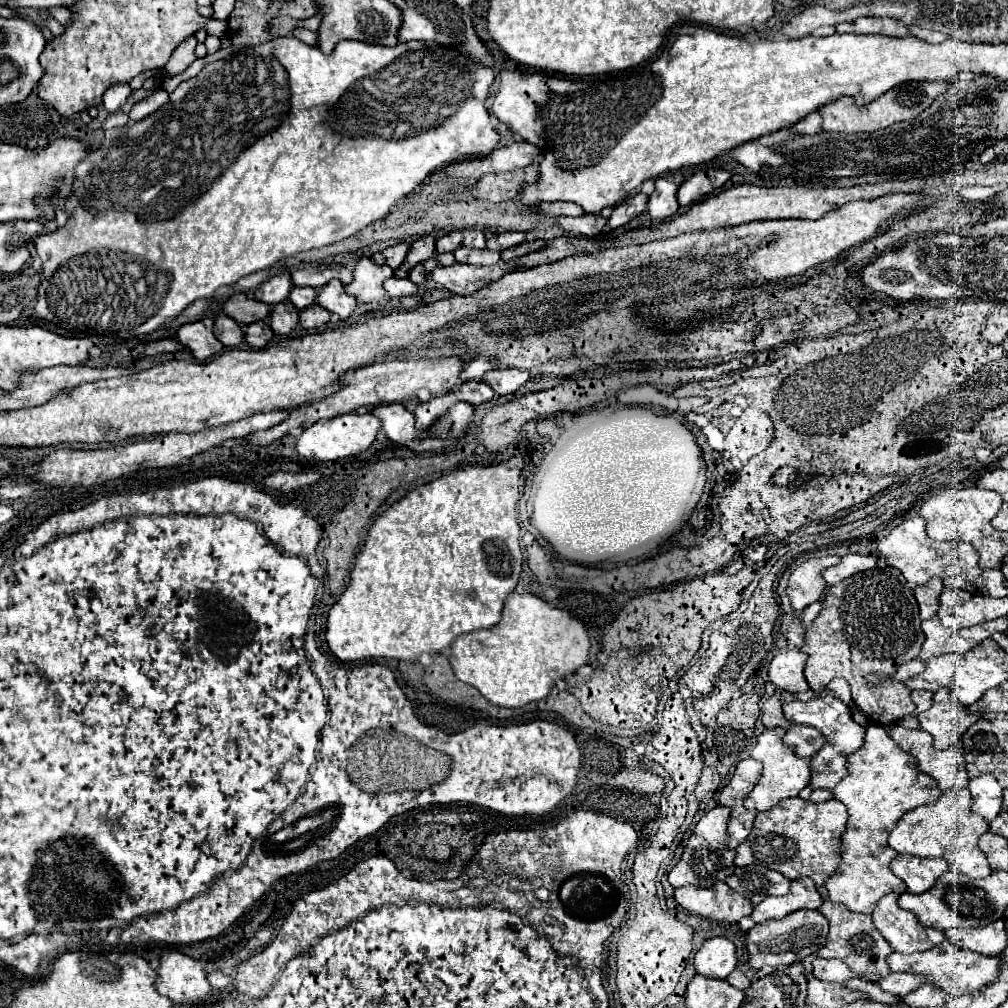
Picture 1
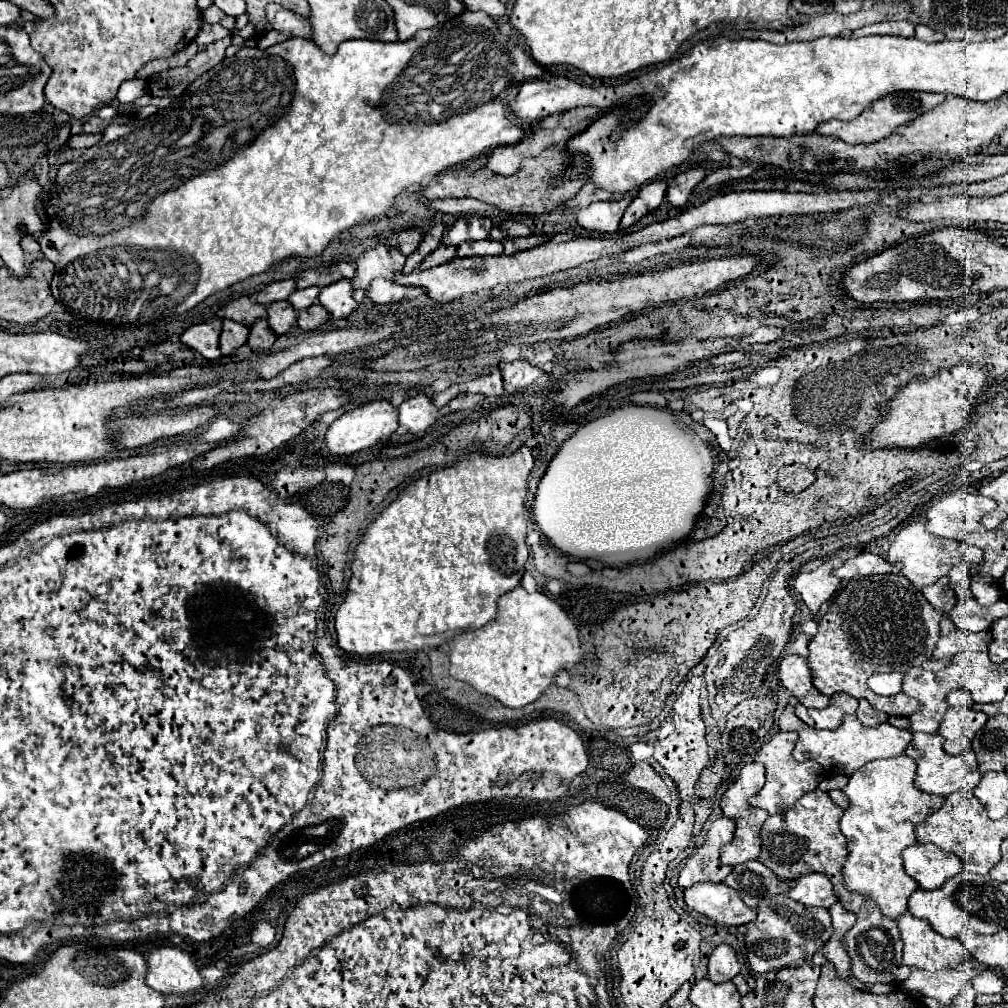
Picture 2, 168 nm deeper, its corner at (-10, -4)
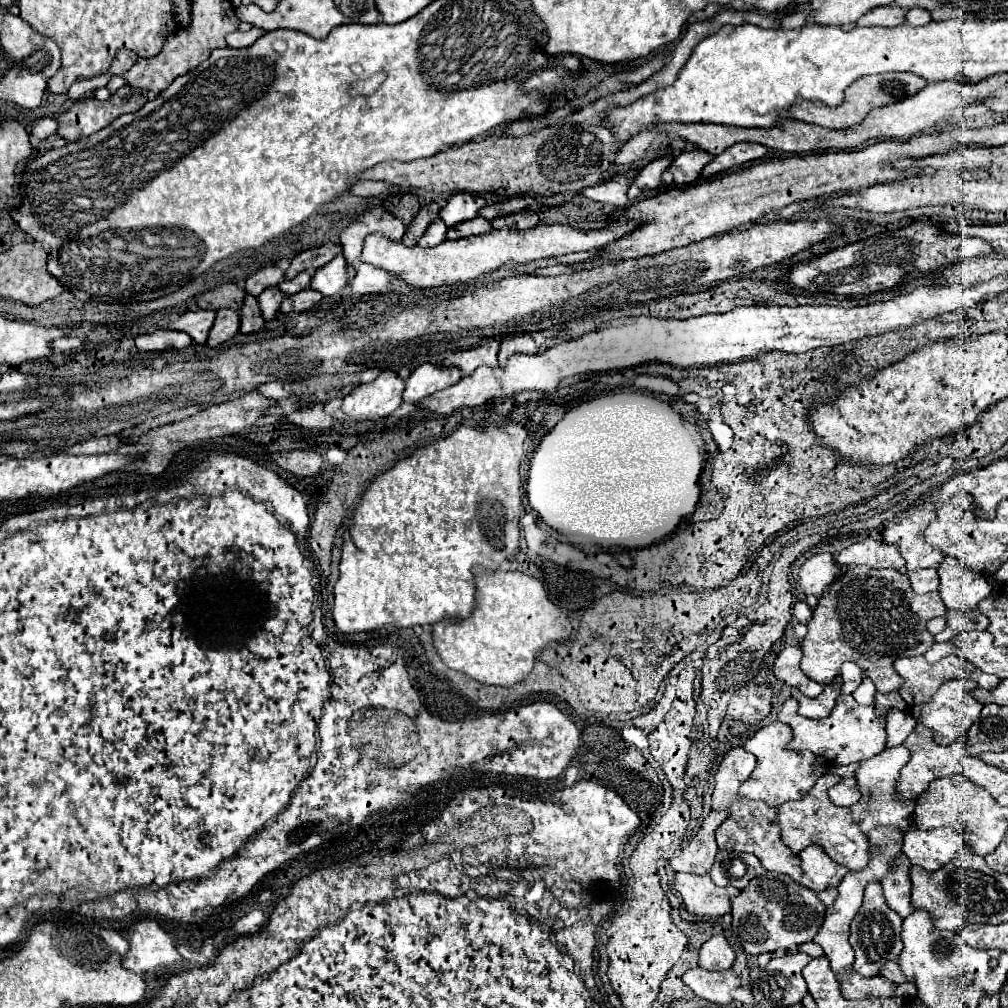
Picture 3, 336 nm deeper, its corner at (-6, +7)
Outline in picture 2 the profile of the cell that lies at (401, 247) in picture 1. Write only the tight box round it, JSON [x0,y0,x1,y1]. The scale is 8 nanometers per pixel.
[397,230,423,256]

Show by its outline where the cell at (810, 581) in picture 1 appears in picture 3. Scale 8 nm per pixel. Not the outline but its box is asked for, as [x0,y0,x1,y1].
[799,553,839,595]

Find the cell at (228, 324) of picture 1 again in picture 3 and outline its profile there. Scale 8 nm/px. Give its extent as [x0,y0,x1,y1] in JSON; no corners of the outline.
[207,309,239,347]

